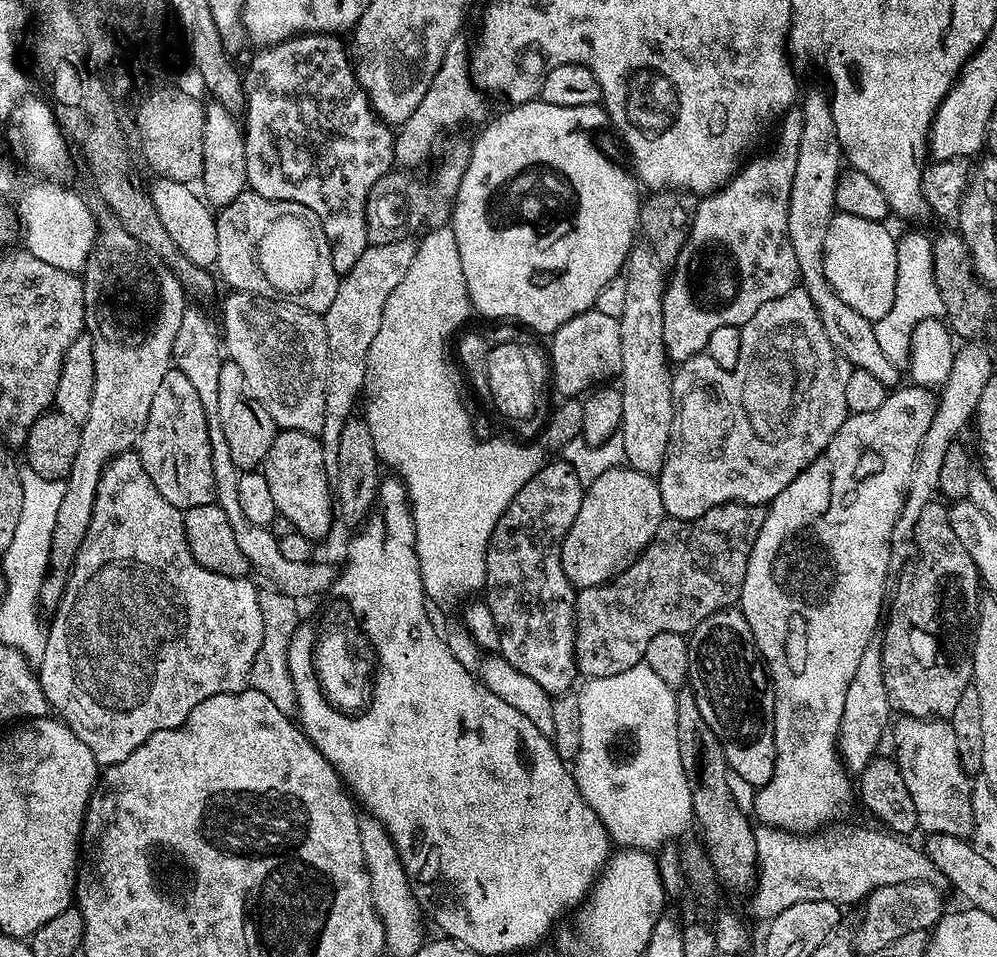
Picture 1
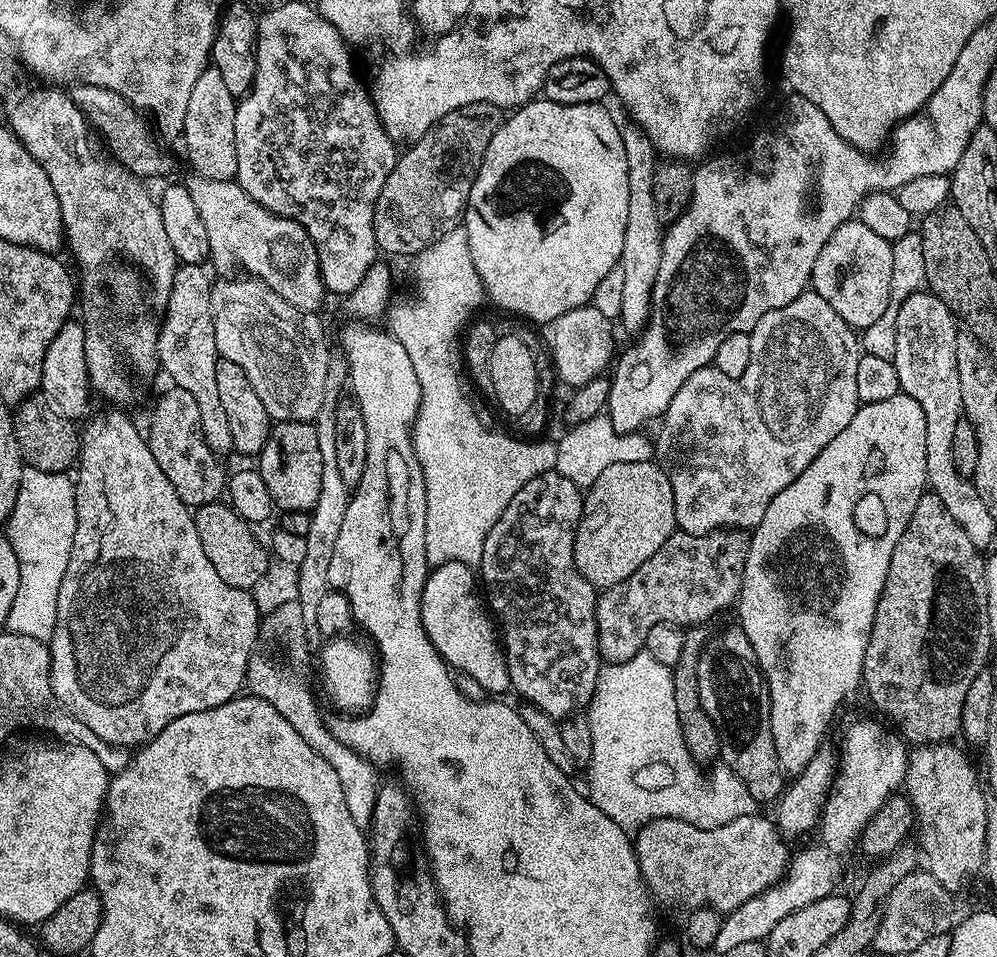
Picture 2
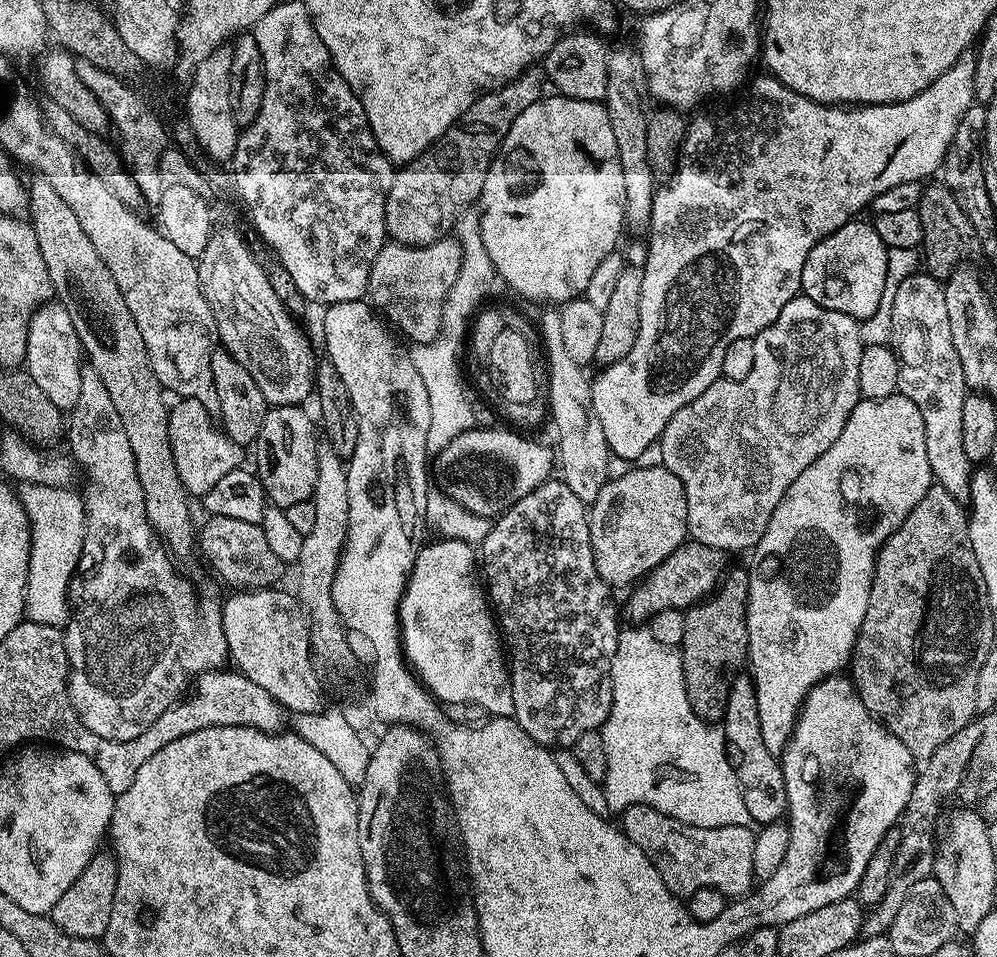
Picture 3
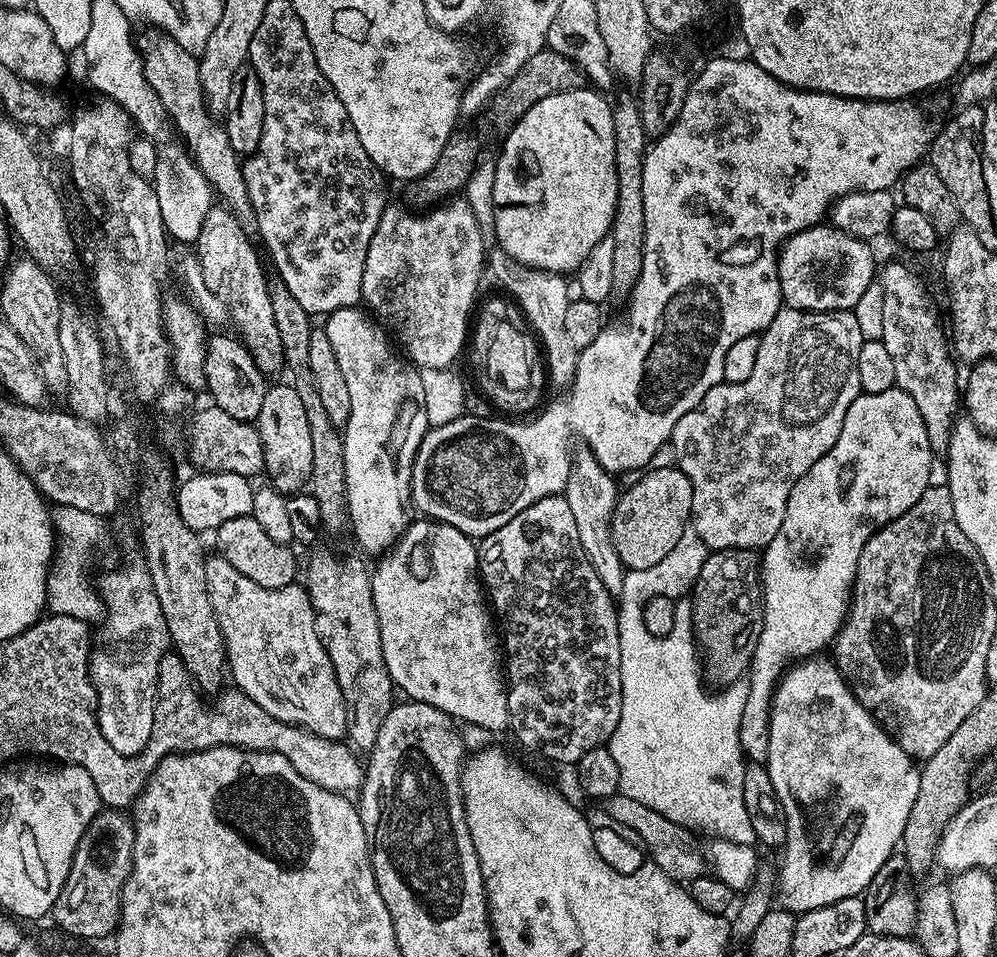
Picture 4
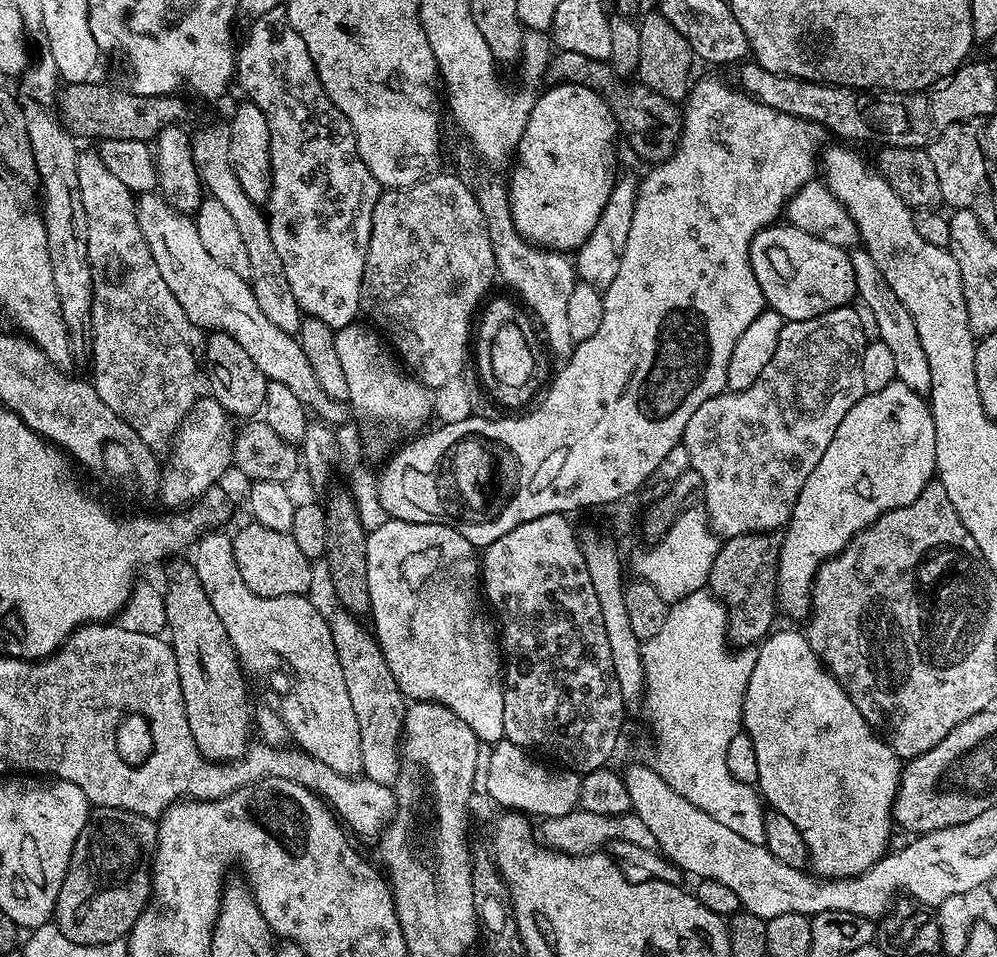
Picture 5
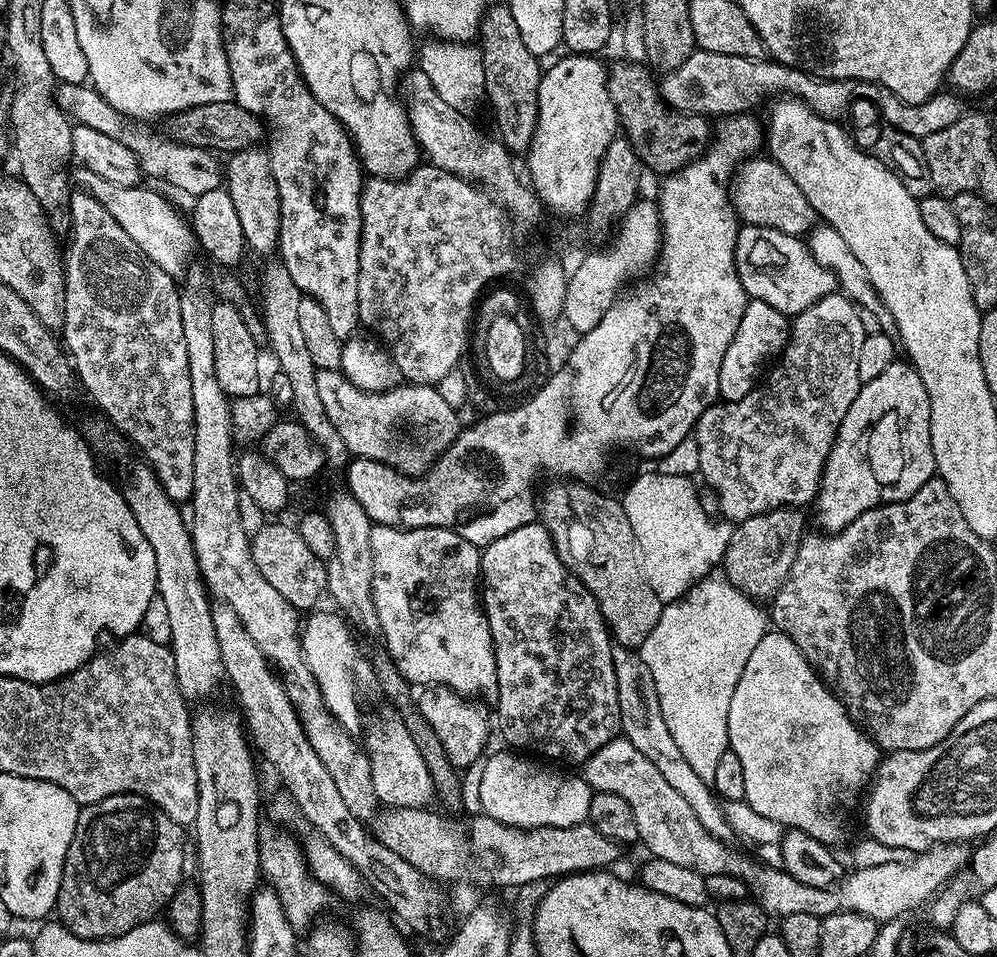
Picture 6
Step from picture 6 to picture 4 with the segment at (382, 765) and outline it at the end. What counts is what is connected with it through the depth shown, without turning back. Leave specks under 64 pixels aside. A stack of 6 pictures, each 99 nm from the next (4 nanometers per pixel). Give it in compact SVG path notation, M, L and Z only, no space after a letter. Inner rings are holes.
M324 552L313 562L306 587L316 611L318 638L322 638L322 646L334 666L346 702L347 739L357 749L370 750L376 744L382 718L386 718L392 709L394 685L382 658L380 623L372 601L369 573L364 573L364 564L356 556L339 560L334 553Z

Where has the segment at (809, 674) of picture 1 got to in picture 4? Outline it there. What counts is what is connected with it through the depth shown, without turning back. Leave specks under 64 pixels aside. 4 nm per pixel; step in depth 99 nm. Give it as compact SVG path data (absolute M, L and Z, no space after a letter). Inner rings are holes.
M891 388L890 390L882 390L882 394L863 393L858 398L854 398L854 402L850 402L850 410L846 410L846 422L842 422L842 434L838 434L838 442L834 442L834 446L830 446L830 450L826 454L822 454L822 458L818 458L818 462L814 462L814 466L810 466L810 470L806 470L806 474L802 474L802 478L798 478L798 482L794 482L794 490L790 490L790 498L786 502L786 518L782 518L782 527L778 529L778 534L774 534L774 538L768 543L767 548L763 549L760 557L760 581L764 583L764 625L762 626L762 634L758 638L758 650L754 650L754 658L752 659L752 667L746 673L748 682L748 693L746 694L746 710L742 710L742 722L740 723L740 743L747 755L752 758L764 758L768 755L768 727L770 726L770 714L772 713L772 696L776 692L776 685L780 682L780 677L788 671L789 667L805 658L815 657L824 647L831 645L840 628L844 624L844 619L848 616L848 609L852 599L852 584L856 581L856 571L858 570L858 558L862 554L862 548L866 546L866 542L870 542L870 538L878 529L885 528L890 522L894 522L894 518L898 518L902 514L906 514L906 510L910 510L910 506L914 506L914 502L918 502L918 498L922 498L922 494L933 483L932 477L932 459L934 453L930 446L930 438L926 438L926 422L922 422L922 414L918 414L918 406L914 406L914 398L910 398L910 394L906 394L901 388Z

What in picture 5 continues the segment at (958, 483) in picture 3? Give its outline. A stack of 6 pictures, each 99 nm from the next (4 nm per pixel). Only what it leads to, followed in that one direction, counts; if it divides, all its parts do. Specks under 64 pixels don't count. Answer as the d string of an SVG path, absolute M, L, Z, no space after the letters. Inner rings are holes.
M857 251L852 256L852 265L859 295L861 297L864 295L864 304L878 321L879 340L886 346L890 346L890 351L894 354L896 379L901 380L906 386L910 386L910 390L921 394L931 393L930 362L926 362L926 350L922 350L922 342L918 338L914 318L910 318L910 310L906 310L906 306L902 306L902 302L884 283L884 276L878 270L878 266L872 263L867 251Z

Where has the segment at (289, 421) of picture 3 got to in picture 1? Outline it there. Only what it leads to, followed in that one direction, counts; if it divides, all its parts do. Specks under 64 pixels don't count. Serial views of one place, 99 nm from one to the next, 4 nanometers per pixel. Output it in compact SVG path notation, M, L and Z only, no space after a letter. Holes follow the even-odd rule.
M289 428L277 431L274 442L264 459L262 471L266 482L270 486L270 494L274 498L277 513L286 515L293 526L294 532L300 532L307 540L319 542L332 528L332 512L334 516L334 488L330 483L330 472L326 469L326 462L322 458L322 446L319 436L311 436L298 430Z

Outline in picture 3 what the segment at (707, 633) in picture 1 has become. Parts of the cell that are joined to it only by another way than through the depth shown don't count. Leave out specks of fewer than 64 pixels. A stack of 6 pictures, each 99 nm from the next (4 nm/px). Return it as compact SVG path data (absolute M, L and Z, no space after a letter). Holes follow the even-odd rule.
M737 674L731 677L722 727L724 745L740 783L742 802L746 802L746 810L750 810L752 824L763 826L783 821L788 810L786 778L782 774L777 753L766 750L766 742L762 742L762 722L758 718L758 698L751 675Z

